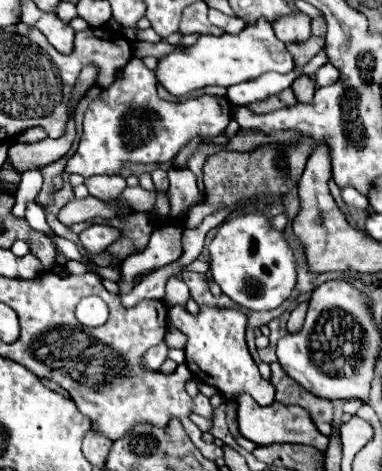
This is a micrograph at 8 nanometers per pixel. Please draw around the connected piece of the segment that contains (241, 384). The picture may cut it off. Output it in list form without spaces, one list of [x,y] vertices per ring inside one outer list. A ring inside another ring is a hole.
[[[174,305],[168,313],[168,321],[172,327],[180,329],[188,337],[184,353],[186,353],[186,365],[194,373],[194,377],[216,387],[220,393],[224,393],[226,399],[232,399],[232,395],[238,393],[248,393],[262,405],[274,401],[274,385],[260,375],[258,365],[248,353],[244,341],[244,331],[248,321],[242,311],[200,307],[198,315],[192,315],[182,305]]]

